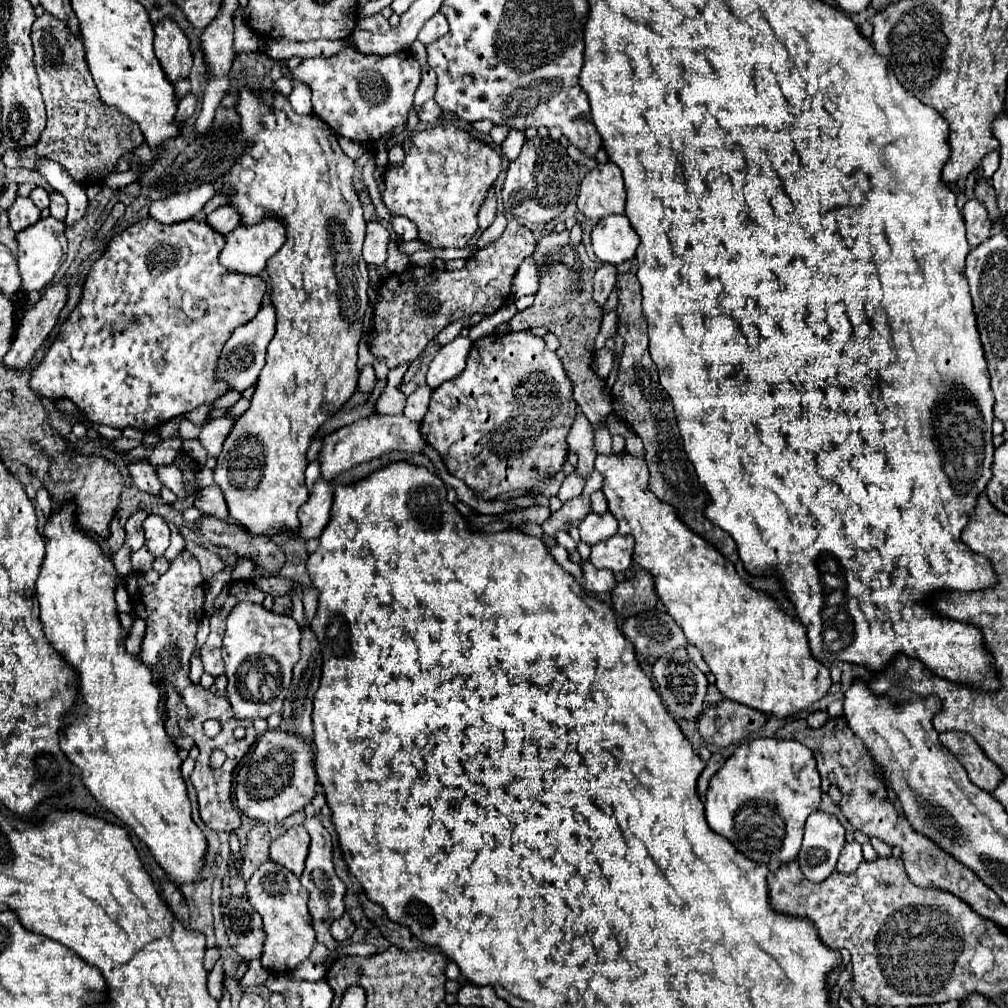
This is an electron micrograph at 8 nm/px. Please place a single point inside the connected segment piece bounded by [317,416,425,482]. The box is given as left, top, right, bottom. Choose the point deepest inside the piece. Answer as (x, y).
(370, 437)

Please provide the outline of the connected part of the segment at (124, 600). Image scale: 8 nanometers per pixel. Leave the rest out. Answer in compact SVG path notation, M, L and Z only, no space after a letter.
M119 586L117 588L117 594L115 594L115 602L117 602L117 610L119 612L133 612L133 606L131 606L131 596L127 592L125 586Z

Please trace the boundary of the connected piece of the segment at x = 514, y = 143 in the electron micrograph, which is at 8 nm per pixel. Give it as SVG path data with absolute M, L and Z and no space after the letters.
M511 130L509 136L505 138L505 142L501 144L501 152L503 152L503 156L505 156L507 160L515 160L515 158L519 156L519 152L521 152L523 142L525 142L523 132L519 132L519 130Z

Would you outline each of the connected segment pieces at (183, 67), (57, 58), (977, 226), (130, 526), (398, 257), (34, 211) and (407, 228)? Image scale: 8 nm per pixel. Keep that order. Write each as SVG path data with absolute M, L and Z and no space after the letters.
M163 18L155 26L155 56L171 84L189 78L193 56L189 52L189 40L181 28L169 18Z
M45 12L33 22L31 40L35 48L33 60L39 76L39 88L47 106L47 128L37 144L5 150L3 164L9 168L19 166L31 170L35 158L49 156L57 160L75 182L81 182L81 186L103 184L103 180L115 170L117 160L125 152L133 152L141 146L141 130L117 108L105 106L99 100L97 86L85 66L81 40L71 34L67 22L61 22Z
M977 198L965 202L965 206L963 206L963 218L965 218L967 240L969 240L971 248L979 246L981 242L985 242L991 236L991 218L989 218L989 212L987 212L985 204L979 202Z
M135 512L129 520L127 520L127 524L125 524L125 532L127 532L127 546L131 548L131 552L135 552L135 550L139 550L143 544L137 544L137 540L143 540L143 530L141 530L141 524L143 524L143 520L147 518L147 514L145 512Z
M389 242L387 258L389 258L389 272L393 272L393 274L399 274L409 264L409 256L405 256L405 254L399 252L397 242Z
M15 198L15 202L11 204L11 208L7 212L9 212L11 228L15 232L25 230L27 226L39 222L39 218L41 218L41 210L31 202L31 198Z
M401 216L393 218L393 220L391 220L391 228L393 228L393 232L401 234L401 238L403 238L405 242L417 238L417 226L415 226L409 218L401 218Z

